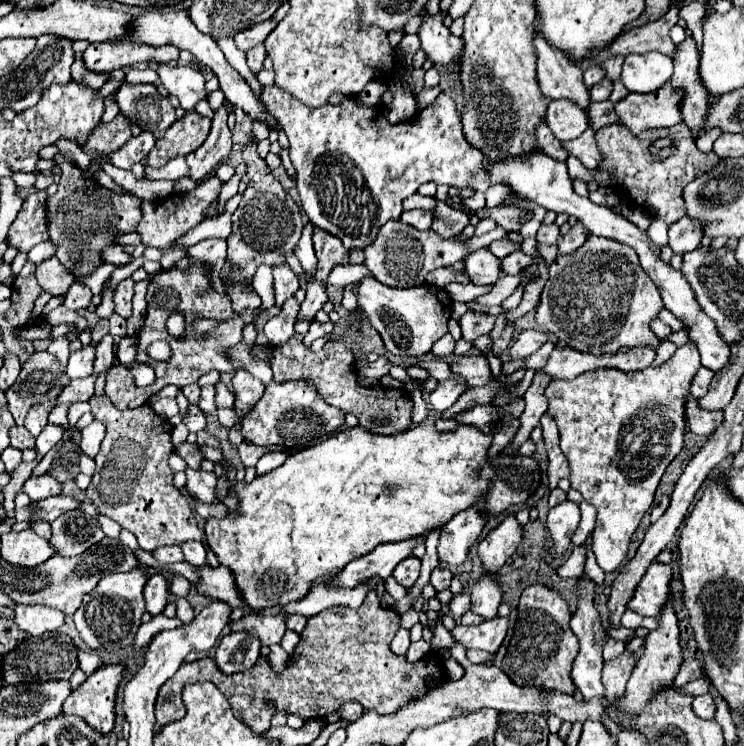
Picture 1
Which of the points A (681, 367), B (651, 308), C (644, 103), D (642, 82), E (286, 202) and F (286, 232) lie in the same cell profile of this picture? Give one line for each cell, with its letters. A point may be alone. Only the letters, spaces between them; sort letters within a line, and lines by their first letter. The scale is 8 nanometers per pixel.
A
B
C
D
E F

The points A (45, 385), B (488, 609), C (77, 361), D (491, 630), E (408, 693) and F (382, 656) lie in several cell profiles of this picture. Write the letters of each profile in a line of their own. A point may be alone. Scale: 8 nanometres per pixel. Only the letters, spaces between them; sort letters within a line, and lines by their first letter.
A
B
C
D
E F

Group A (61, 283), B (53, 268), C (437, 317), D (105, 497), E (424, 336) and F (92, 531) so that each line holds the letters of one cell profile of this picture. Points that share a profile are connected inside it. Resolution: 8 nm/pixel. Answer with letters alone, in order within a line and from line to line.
A B
C E
D
F

